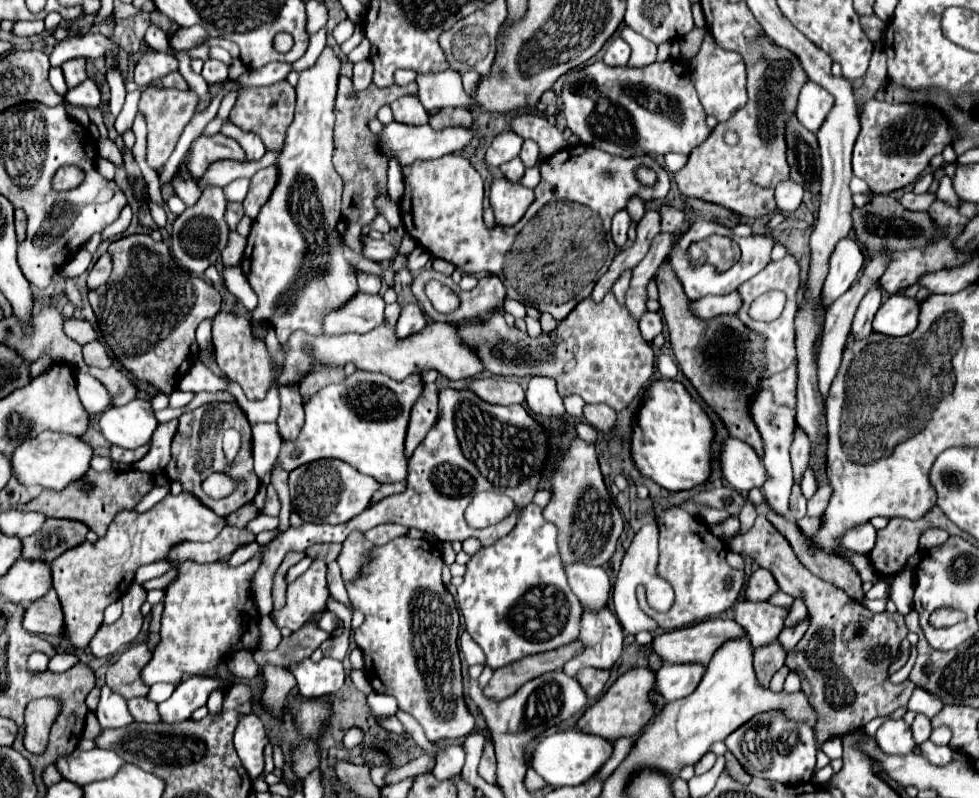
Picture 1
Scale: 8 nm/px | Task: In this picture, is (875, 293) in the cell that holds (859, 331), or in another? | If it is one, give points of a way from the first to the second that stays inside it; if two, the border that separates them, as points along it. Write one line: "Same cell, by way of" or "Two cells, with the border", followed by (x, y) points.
Same cell, by way of (858, 326)

